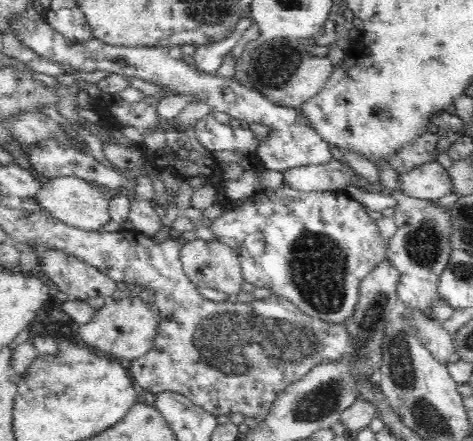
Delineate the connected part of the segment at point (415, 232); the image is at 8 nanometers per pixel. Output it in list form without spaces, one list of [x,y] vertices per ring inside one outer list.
[[[399,189],[390,191],[392,198],[398,201],[392,216],[397,231],[387,244],[387,258],[400,269],[397,295],[406,307],[427,311],[431,300],[438,296],[439,278],[453,249],[449,243],[448,210],[434,201],[410,198]]]

